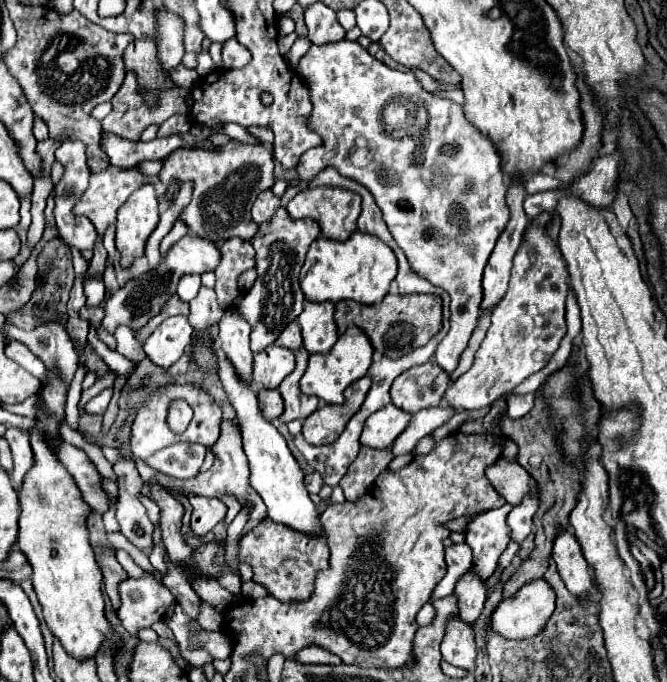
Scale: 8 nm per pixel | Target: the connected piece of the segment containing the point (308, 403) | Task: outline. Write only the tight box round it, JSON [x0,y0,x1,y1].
[279,352,319,422]

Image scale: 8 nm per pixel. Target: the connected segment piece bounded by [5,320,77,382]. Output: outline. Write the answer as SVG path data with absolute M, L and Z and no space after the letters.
M51 320L31 332L5 322L5 330L11 338L23 342L35 356L39 356L45 366L55 366L65 382L71 382L77 372L77 354L63 322Z

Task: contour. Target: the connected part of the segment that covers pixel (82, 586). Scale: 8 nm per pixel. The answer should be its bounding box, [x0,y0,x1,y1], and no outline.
[17,368,119,660]

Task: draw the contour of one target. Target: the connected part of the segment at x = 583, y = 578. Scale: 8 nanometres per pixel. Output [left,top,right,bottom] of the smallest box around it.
[551,528,591,596]

